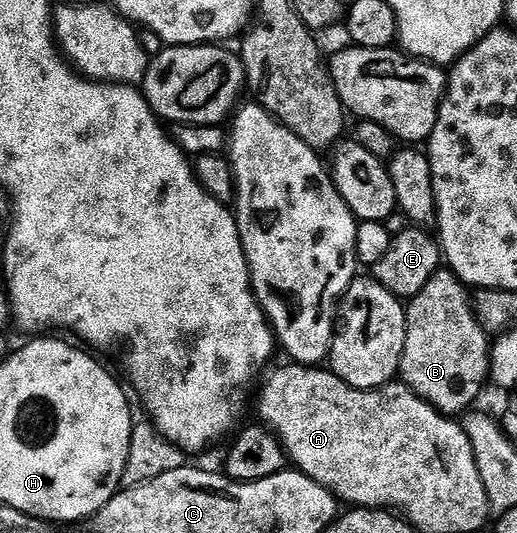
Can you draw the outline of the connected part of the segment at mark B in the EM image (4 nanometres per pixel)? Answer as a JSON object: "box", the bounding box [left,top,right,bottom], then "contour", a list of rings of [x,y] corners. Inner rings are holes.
{"box":[399,269,489,417],"contour":[[[441,269],[429,277],[425,289],[412,297],[406,309],[405,349],[399,362],[402,382],[448,417],[466,412],[489,379],[488,332],[475,320],[468,290],[454,271]]]}

